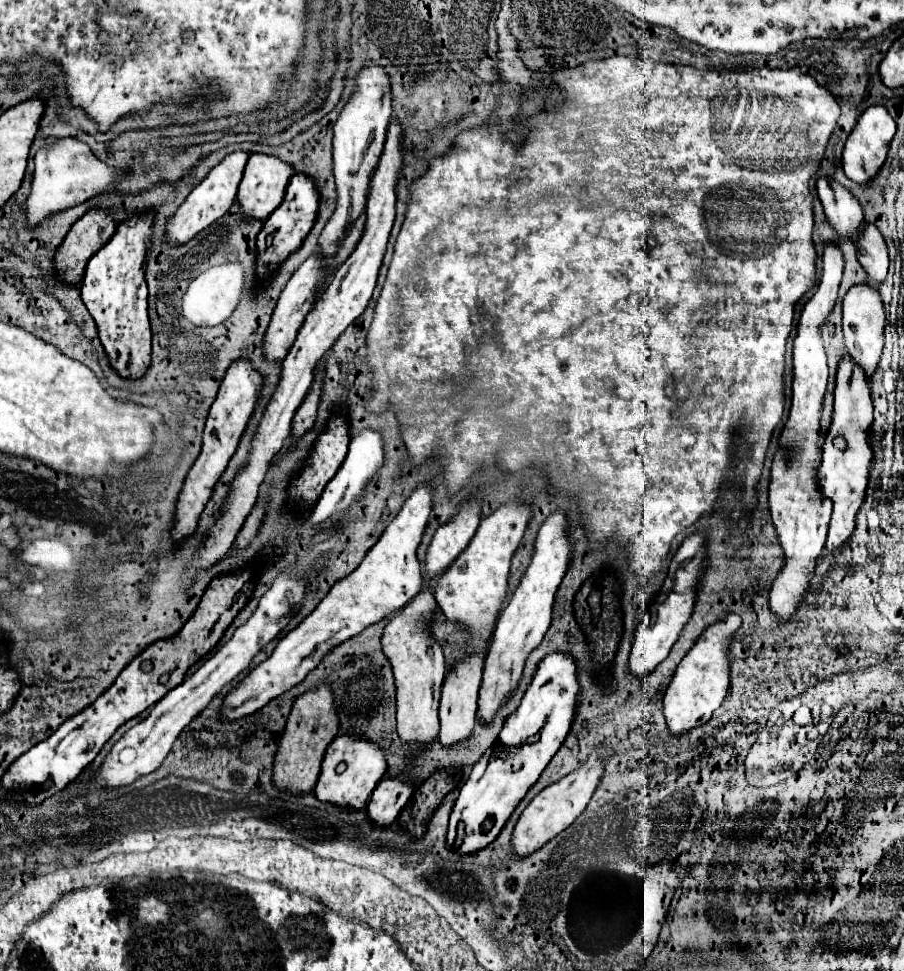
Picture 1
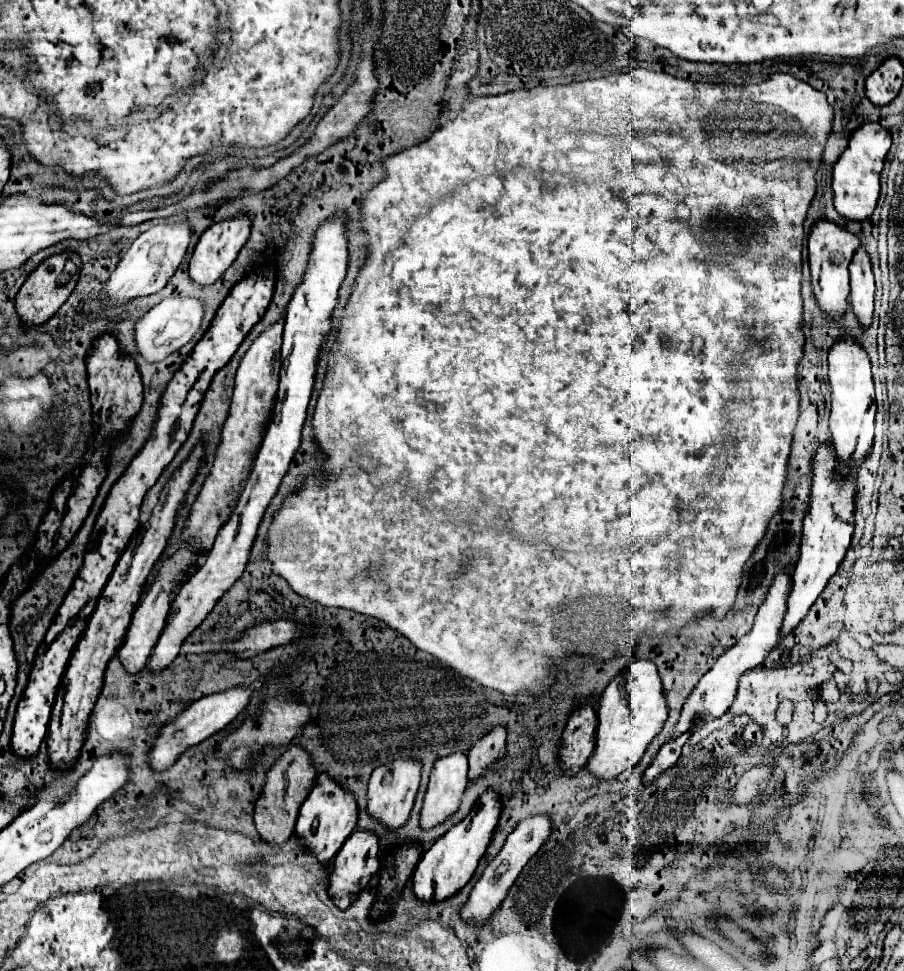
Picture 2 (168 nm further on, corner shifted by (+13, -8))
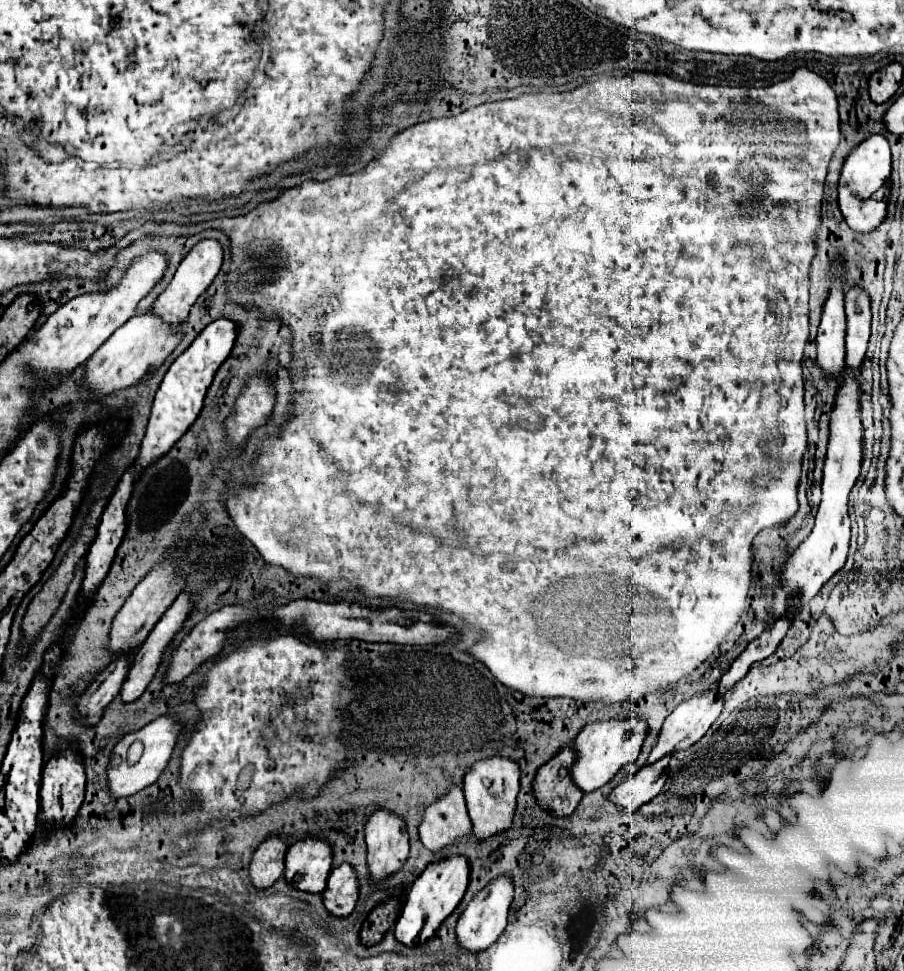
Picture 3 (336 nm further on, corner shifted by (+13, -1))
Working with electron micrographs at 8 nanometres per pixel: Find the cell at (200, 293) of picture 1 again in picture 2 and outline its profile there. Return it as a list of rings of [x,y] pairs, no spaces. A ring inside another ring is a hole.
[[[166,297],[156,307],[152,307],[136,323],[136,345],[146,361],[162,361],[172,351],[186,345],[198,331],[204,317],[204,303],[198,297]]]

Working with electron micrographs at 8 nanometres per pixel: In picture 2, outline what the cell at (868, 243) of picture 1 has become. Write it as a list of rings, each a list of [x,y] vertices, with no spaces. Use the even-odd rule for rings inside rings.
[[[858,247],[850,263],[850,303],[862,325],[872,323],[874,309],[874,273],[870,255],[864,247]]]

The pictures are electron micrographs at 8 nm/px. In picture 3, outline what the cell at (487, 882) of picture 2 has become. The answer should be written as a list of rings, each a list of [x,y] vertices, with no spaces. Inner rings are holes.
[[[496,878],[496,882],[492,882],[492,886],[484,888],[464,910],[464,914],[458,920],[456,926],[456,940],[458,946],[466,952],[484,952],[488,950],[504,932],[506,928],[506,916],[508,916],[508,908],[512,902],[512,884],[508,882],[508,878]]]

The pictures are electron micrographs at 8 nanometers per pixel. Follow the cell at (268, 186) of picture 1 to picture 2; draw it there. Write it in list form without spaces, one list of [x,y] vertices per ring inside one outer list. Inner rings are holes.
[[[238,213],[230,219],[224,219],[220,223],[214,223],[212,227],[208,227],[194,253],[192,253],[192,259],[190,259],[190,277],[198,283],[198,285],[210,285],[214,283],[230,265],[232,261],[236,259],[238,251],[242,249],[242,245],[248,241],[250,237],[250,227],[252,227],[252,217],[248,213]]]

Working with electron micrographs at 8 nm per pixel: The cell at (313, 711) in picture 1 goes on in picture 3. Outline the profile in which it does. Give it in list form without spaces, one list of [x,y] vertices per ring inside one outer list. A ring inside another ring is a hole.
[[[268,838],[258,846],[250,862],[250,882],[254,888],[270,888],[282,876],[286,848],[280,838]]]

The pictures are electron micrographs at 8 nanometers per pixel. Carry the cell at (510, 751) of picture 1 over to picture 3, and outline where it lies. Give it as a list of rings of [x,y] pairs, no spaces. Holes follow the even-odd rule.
[[[454,856],[450,860],[440,860],[440,862],[430,864],[418,876],[418,880],[414,882],[414,886],[412,886],[412,890],[410,890],[406,902],[404,902],[402,914],[400,914],[400,918],[396,922],[396,928],[394,928],[396,940],[402,942],[408,948],[414,948],[414,946],[420,946],[426,940],[434,938],[440,924],[460,904],[460,900],[466,892],[466,886],[468,886],[468,862],[466,862],[466,858]]]

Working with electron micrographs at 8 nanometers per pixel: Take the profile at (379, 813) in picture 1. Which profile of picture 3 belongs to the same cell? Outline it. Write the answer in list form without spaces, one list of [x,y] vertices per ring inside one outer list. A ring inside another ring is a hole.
[[[350,864],[338,866],[328,878],[328,886],[322,892],[326,910],[336,918],[346,918],[352,914],[358,900],[358,880]]]

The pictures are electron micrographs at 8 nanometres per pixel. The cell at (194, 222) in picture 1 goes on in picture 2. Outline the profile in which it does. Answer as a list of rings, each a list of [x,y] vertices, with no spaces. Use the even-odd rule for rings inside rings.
[[[186,221],[160,223],[160,225],[150,227],[146,233],[142,233],[132,243],[128,253],[122,257],[122,261],[118,263],[116,271],[112,273],[110,281],[104,287],[108,303],[120,305],[120,303],[126,303],[134,297],[152,295],[152,293],[158,293],[160,289],[164,289],[168,279],[174,275],[178,265],[184,261],[190,239],[192,239],[192,227]],[[110,299],[114,299],[114,301],[110,301]]]

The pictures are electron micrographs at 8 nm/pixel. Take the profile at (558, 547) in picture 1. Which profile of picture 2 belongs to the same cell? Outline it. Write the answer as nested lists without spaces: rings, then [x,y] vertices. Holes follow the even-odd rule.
[[[494,725],[482,737],[478,737],[468,749],[468,763],[470,763],[470,779],[476,779],[492,761],[504,757],[506,747],[506,727]]]

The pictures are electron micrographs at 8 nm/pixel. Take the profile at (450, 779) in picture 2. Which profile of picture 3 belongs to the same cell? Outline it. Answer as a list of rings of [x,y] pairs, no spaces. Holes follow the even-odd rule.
[[[452,786],[440,802],[428,806],[420,824],[420,840],[430,852],[440,852],[460,840],[466,840],[470,832],[472,822],[468,818],[460,786]]]

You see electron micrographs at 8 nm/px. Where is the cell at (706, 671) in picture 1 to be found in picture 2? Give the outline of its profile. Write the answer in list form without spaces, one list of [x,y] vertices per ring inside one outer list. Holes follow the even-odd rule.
[[[686,731],[686,733],[678,735],[678,737],[672,737],[672,739],[668,739],[668,741],[658,749],[652,765],[650,765],[650,767],[646,769],[646,773],[644,773],[644,783],[650,783],[650,781],[656,779],[664,769],[672,767],[672,765],[678,761],[680,749],[682,749],[682,745],[690,739],[690,735],[692,735],[692,731]]]

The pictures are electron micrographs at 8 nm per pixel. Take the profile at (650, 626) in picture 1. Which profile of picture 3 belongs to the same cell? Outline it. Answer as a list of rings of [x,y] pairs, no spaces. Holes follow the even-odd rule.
[[[628,718],[628,720],[606,720],[606,722],[594,722],[588,724],[578,738],[574,740],[576,748],[576,760],[572,764],[572,780],[582,792],[592,792],[604,786],[606,782],[612,780],[612,776],[630,764],[642,748],[642,742],[646,738],[646,724],[638,718]]]

